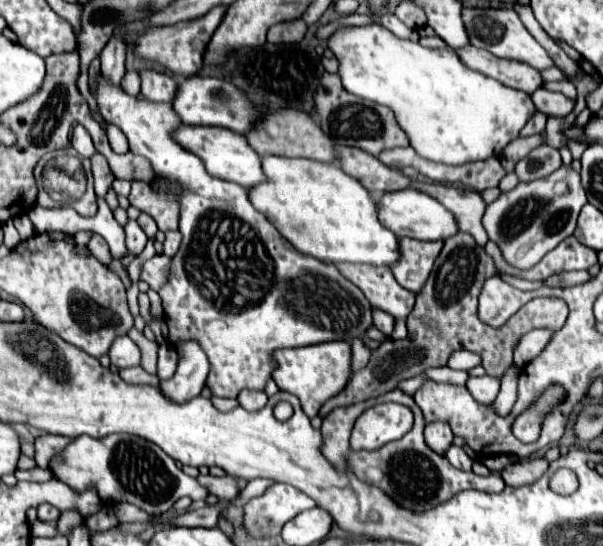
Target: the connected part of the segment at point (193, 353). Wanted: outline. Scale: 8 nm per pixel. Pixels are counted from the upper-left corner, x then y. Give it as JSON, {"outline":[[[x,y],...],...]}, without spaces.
{"outline":[[[194,339],[176,341],[174,347],[178,353],[178,369],[172,379],[160,381],[160,389],[168,399],[184,403],[200,395],[200,391],[204,389],[210,363],[206,353],[202,353],[202,347]]]}

